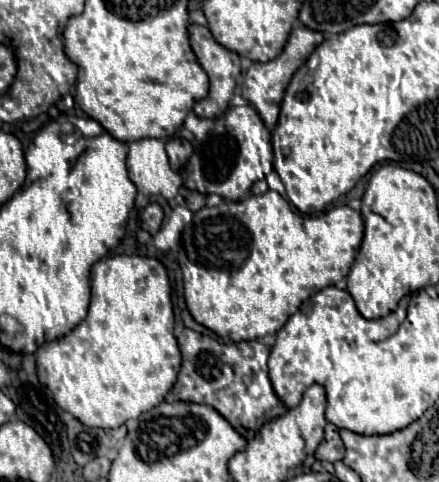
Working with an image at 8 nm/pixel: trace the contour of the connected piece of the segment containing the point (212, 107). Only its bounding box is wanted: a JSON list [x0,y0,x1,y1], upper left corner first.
[189,24,241,118]

